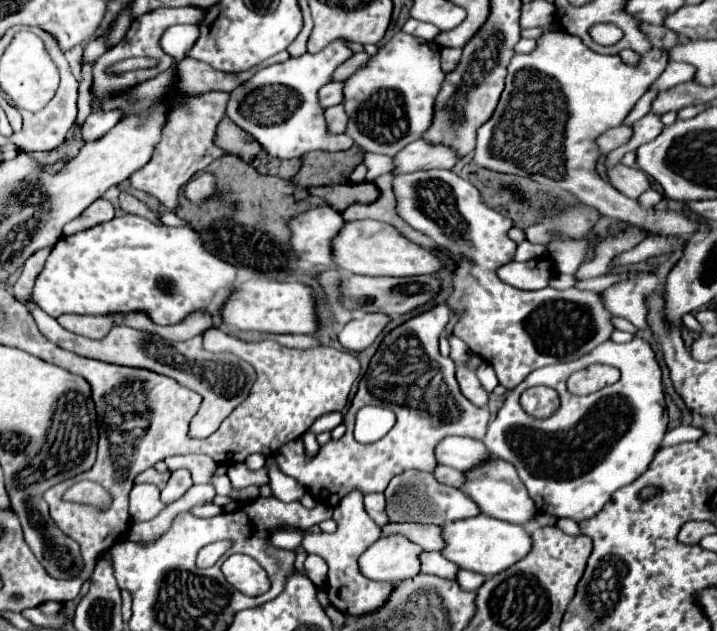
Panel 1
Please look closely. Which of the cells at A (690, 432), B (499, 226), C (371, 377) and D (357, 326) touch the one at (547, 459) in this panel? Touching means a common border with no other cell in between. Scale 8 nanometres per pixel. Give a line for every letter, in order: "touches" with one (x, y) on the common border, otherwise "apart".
A: touches (663, 436)
B: touches (557, 362)
C: touches (486, 430)
D: apart

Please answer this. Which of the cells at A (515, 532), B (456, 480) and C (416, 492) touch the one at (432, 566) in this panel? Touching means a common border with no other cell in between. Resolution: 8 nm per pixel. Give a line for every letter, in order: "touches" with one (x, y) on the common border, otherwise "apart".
A: touches (450, 560)
B: apart
C: apart

